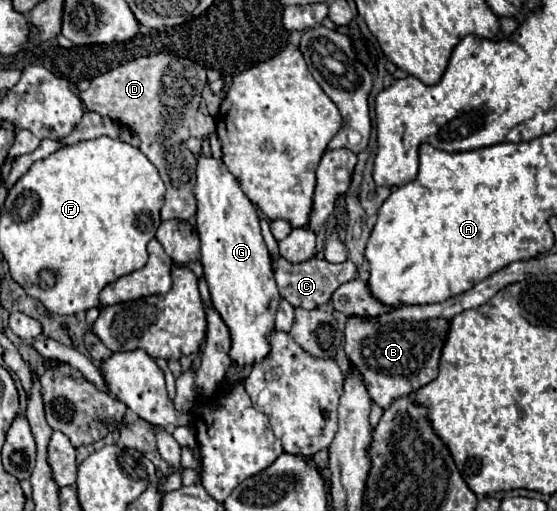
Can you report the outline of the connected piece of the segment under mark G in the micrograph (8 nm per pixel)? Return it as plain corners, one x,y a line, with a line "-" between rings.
196,155
196,185
192,189
198,209
196,209
196,231
202,243
202,267
204,267
204,277
212,295
212,305
214,309
222,315
224,323
230,329
232,335
232,361
238,365
252,365
268,355
268,341
266,335
274,329
274,315
278,309
280,293
276,289
274,273
272,273
272,263
270,255
264,243
264,237
260,233
260,219
256,213
256,207
252,201
246,197
246,193
240,187
240,181
236,175
228,171
228,167
220,161
214,159
212,155

